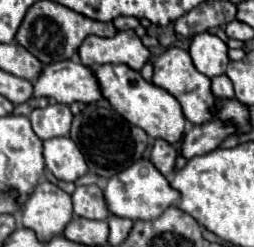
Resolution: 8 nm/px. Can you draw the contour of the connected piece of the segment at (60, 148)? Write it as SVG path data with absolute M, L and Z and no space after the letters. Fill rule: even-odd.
M57 137L43 141L43 155L47 169L63 181L77 181L87 173L85 157L71 137Z

